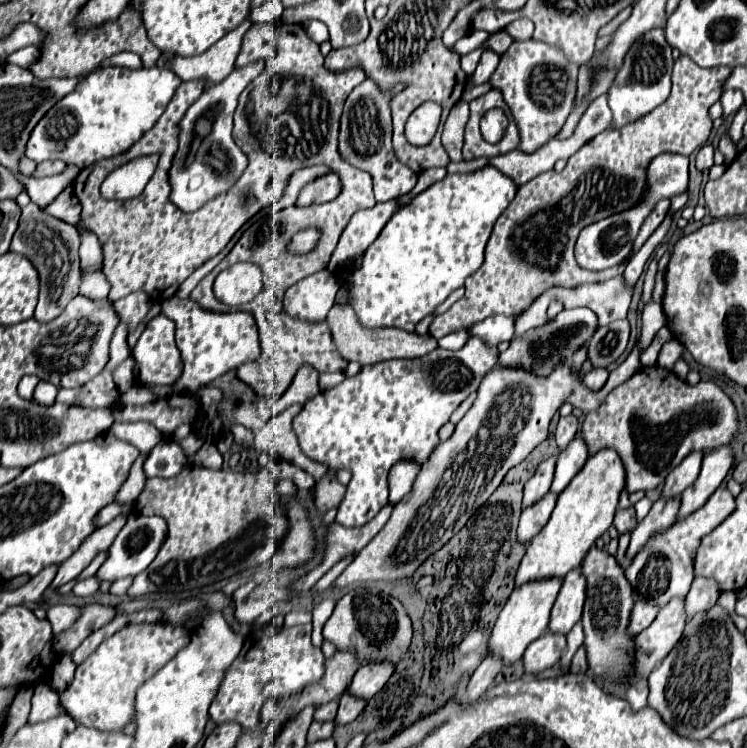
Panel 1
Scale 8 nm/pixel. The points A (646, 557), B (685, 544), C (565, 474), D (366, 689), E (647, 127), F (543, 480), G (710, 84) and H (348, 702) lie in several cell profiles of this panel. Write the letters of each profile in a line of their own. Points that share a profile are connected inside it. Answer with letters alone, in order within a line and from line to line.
A B
C
D
E G
F
H

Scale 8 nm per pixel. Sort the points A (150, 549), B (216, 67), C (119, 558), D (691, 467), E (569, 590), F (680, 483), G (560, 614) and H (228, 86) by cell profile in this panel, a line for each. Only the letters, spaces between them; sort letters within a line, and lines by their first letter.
A C
B
D F
E G
H

